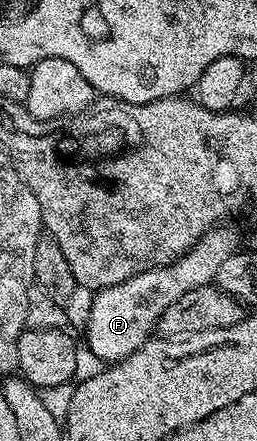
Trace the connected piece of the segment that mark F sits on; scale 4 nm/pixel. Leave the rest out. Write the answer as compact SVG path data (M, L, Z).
M221 224L206 232L186 253L165 266L142 272L122 284L99 291L92 302L90 320L86 323L88 342L86 348L100 358L101 363L120 362L130 356L153 337L158 320L174 300L194 292L194 288L215 283L218 268L238 249L236 234Z

